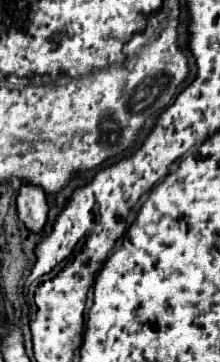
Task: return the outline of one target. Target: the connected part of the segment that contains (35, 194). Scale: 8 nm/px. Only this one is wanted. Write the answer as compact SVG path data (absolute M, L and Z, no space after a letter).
M21 184L17 190L17 210L21 222L33 230L41 232L47 220L47 202L45 202L45 192L41 186L33 184Z

